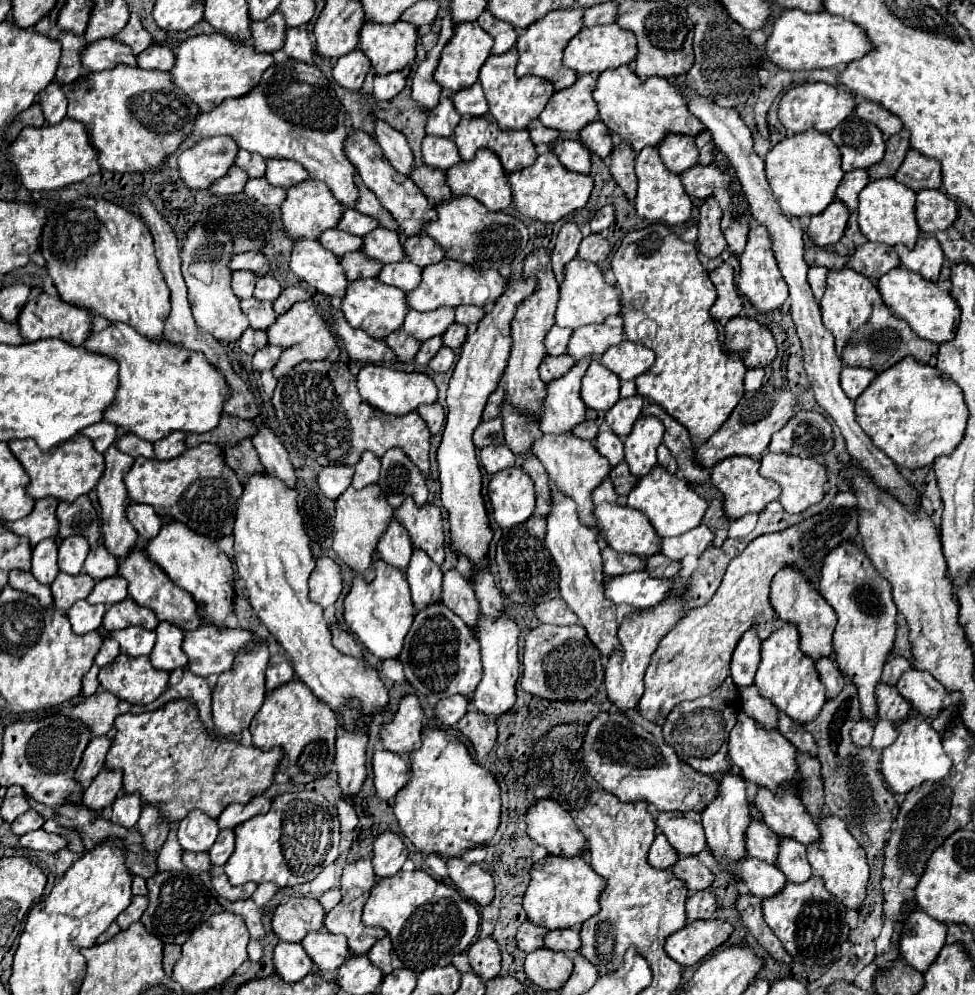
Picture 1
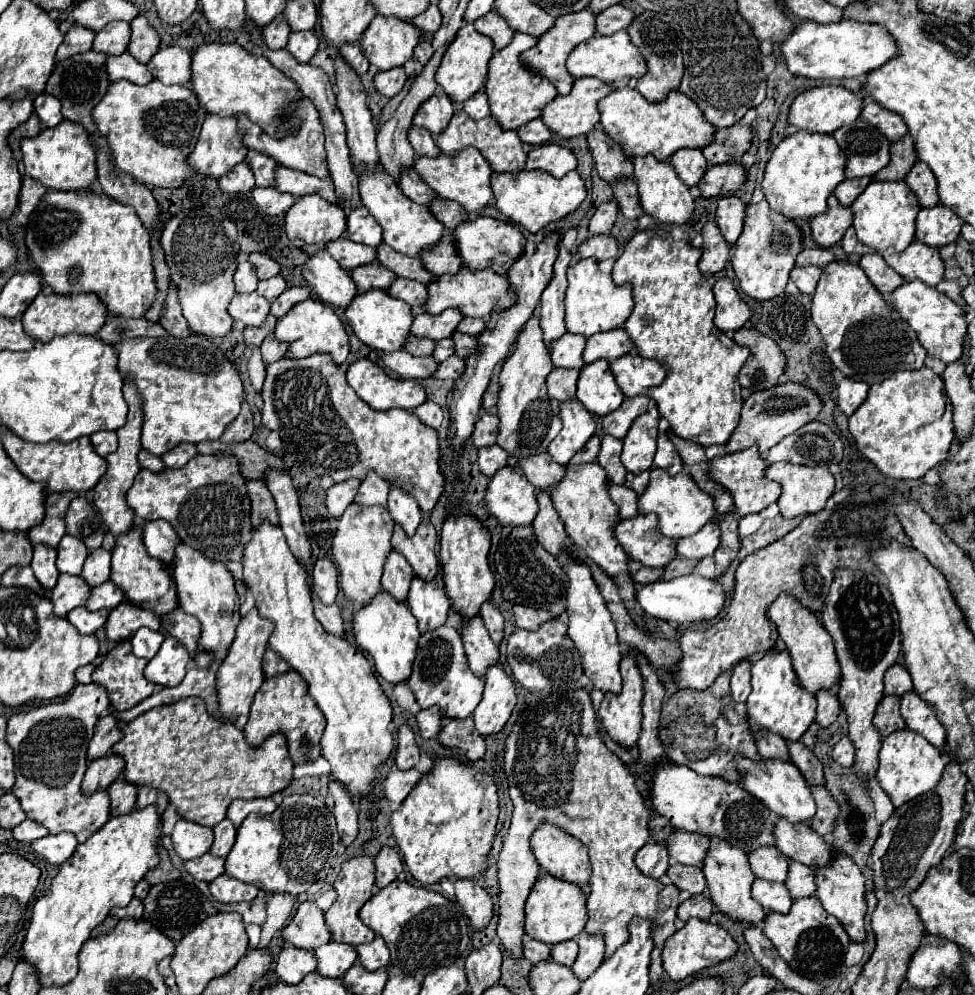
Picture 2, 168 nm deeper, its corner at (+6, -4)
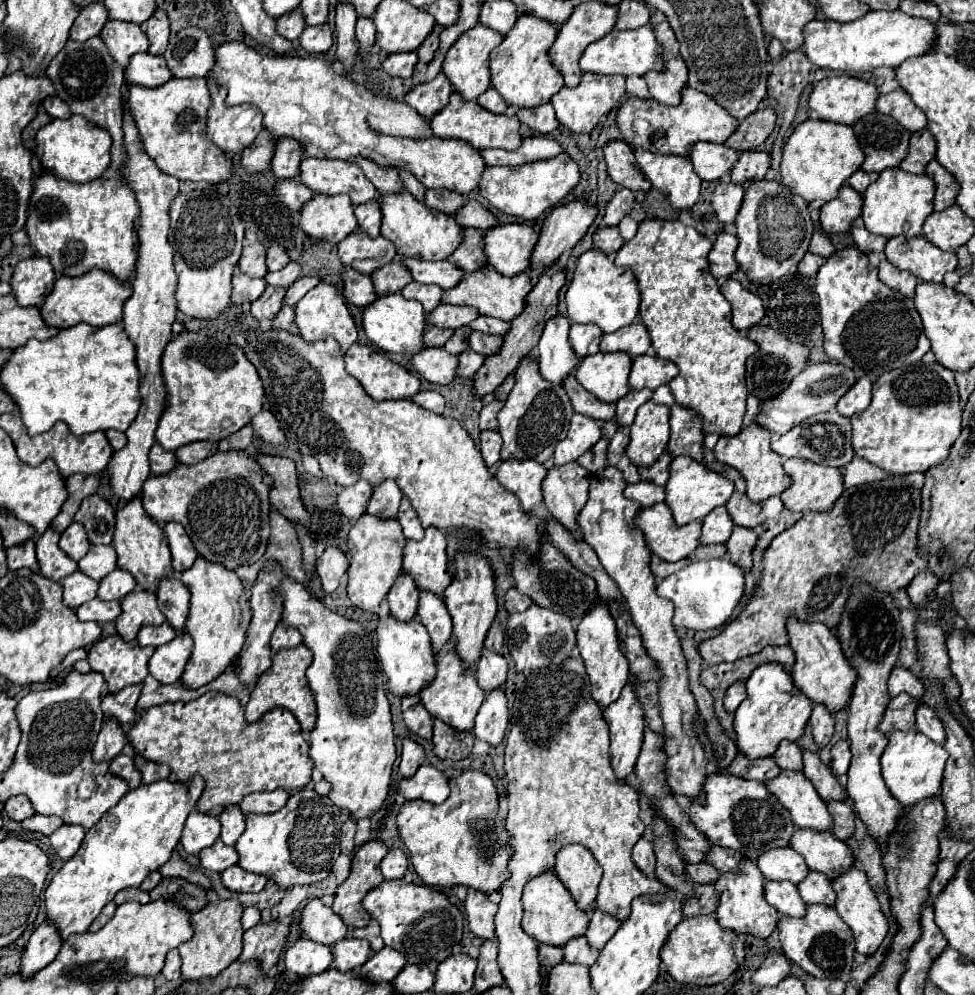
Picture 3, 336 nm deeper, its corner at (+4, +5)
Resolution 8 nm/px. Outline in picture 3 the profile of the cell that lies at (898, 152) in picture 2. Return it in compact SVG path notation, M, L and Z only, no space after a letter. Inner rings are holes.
M929 130L913 132L909 140L909 156L899 164L901 170L911 172L911 174L921 174L925 170L925 164L933 160L935 156L935 140Z

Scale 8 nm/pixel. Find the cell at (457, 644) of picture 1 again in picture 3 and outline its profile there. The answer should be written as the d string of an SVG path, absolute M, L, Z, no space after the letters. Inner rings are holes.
M447 642L445 648L435 654L435 664L437 664L437 676L433 678L431 684L427 684L421 690L421 694L419 694L421 704L427 708L427 712L433 718L443 720L457 730L471 730L475 714L485 700L485 692L481 692L479 684L475 680L473 668L467 666L463 660L459 660L459 654L455 650L455 642Z

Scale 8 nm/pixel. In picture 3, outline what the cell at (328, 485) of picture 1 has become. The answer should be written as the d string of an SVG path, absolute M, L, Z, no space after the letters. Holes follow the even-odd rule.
M357 480L357 484L345 486L337 496L337 508L351 520L357 520L367 506L371 496L371 484L367 480Z

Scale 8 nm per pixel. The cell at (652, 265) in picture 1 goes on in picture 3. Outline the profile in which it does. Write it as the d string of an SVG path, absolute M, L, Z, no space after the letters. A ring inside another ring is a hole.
M647 218L639 224L635 238L621 246L615 264L631 268L637 278L641 290L639 316L643 324L647 324L651 346L655 348L657 356L671 360L679 368L677 378L669 382L671 394L675 396L677 404L693 410L701 418L703 432L715 432L719 436L735 436L741 430L741 422L745 416L745 400L747 400L745 360L757 350L757 344L741 336L731 326L729 320L731 304L721 294L717 280L709 274L707 252L711 250L711 246L713 242L707 236L699 234L693 226L683 226L677 220Z

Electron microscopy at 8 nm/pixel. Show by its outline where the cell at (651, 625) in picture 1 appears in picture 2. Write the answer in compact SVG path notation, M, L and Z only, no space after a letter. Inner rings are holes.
M623 655L621 661L623 691L619 695L607 693L599 717L607 735L623 749L633 749L641 731L641 697L643 697L643 679L639 677L639 667L631 657Z

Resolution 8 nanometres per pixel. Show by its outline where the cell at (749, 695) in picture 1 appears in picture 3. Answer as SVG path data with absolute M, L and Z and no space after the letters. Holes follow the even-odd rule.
M781 742L773 754L779 768L785 770L801 770L801 748L795 742Z

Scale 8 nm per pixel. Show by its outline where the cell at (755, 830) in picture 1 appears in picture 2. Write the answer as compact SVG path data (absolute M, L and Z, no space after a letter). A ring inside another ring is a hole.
M777 847L757 849L755 853L749 855L749 863L757 879L777 881L777 883L783 883L787 879L789 859L783 853L779 853Z

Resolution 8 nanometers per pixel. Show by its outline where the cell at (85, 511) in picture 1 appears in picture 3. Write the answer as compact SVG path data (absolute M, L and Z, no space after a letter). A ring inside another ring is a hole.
M97 494L85 498L75 514L75 520L83 524L91 544L111 544L115 528L115 510Z

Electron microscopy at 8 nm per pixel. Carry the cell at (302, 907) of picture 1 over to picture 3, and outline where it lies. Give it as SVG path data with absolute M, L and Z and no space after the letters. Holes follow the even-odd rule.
M319 898L309 900L307 906L301 910L299 928L313 942L327 944L327 946L335 944L347 934L347 926L343 924L343 920Z

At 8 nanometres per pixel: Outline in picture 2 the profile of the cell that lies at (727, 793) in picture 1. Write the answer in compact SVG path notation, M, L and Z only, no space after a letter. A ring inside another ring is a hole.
M711 837L711 851L703 865L703 873L711 893L709 897L719 913L727 915L733 921L743 921L749 925L757 925L767 917L767 911L751 897L751 885L755 881L755 875L749 867L747 855L741 849L733 849L731 845L723 845L723 841L715 841L715 837Z

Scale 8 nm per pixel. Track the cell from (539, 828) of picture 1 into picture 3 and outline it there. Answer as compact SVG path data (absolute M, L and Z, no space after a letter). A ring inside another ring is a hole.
M569 844L569 846L563 846L559 852L555 860L555 874L573 894L575 902L583 910L589 910L591 904L595 902L597 886L603 876L601 866L585 846Z

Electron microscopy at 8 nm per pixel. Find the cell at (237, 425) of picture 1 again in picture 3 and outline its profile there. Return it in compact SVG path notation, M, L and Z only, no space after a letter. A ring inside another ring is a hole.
M253 454L253 458L261 466L261 470L273 478L273 486L269 492L273 508L277 508L285 518L309 526L309 514L299 498L295 462L291 458L269 456L269 454Z

